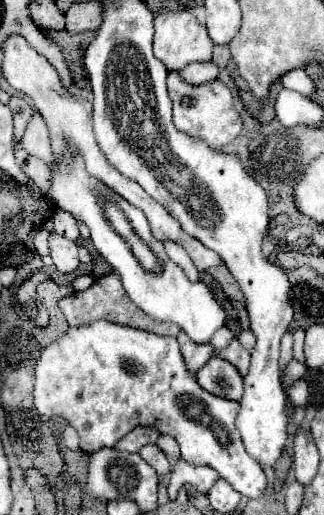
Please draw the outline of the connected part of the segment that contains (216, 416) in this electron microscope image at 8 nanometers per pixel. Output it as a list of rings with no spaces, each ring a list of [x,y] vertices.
[[[106,320],[70,328],[58,342],[44,348],[36,362],[34,406],[42,420],[48,420],[49,414],[66,418],[80,434],[80,448],[88,454],[102,446],[114,446],[138,424],[154,426],[180,444],[180,452],[186,462],[218,470],[218,474],[228,480],[230,486],[240,494],[248,498],[260,498],[266,488],[266,474],[262,472],[260,464],[244,450],[240,432],[234,424],[240,404],[218,398],[198,386],[196,378],[184,366],[176,338],[164,338],[146,330],[118,326]]]

